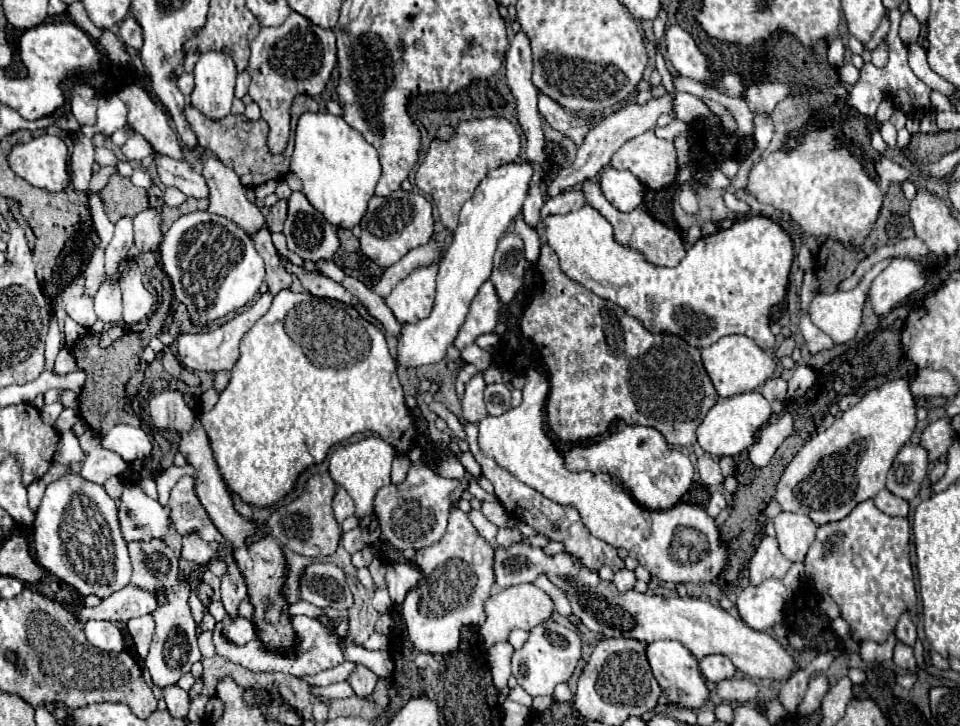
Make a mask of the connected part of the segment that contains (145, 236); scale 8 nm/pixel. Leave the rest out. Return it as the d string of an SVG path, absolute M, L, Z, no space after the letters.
M152 185L148 189L150 207L134 217L134 245L138 251L158 251L160 245L160 207L162 201L162 187Z

